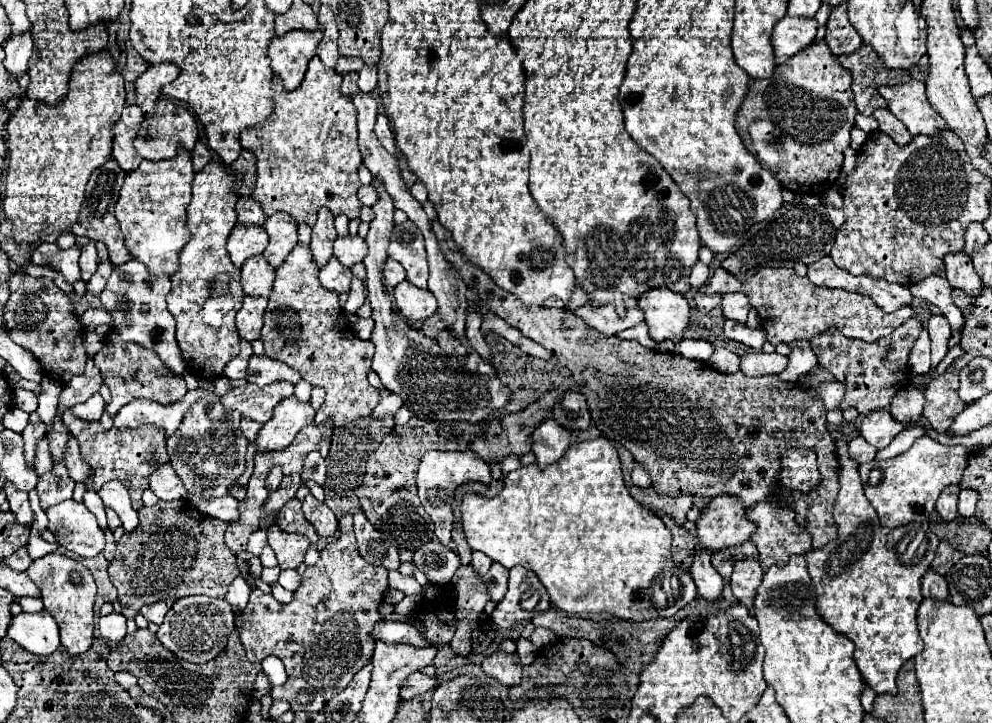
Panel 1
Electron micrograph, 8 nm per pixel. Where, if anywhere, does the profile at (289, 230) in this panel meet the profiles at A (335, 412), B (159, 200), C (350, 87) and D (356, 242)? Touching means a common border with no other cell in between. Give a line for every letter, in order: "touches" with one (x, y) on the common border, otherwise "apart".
A: touches (286, 256)
B: apart
C: apart
D: apart

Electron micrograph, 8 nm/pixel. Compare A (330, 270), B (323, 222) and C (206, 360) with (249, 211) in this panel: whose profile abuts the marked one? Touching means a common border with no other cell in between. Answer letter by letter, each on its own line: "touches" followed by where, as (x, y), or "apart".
A: apart
B: apart
C: touches (235, 210)

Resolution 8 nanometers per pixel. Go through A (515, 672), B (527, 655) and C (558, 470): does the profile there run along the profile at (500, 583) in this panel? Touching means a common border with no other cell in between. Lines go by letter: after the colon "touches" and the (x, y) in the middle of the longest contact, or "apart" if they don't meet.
A: apart
B: apart
C: touches (501, 564)

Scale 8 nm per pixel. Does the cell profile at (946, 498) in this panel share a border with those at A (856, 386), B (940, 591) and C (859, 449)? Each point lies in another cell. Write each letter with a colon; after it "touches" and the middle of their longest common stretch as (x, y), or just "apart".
A: apart
B: apart
C: apart

